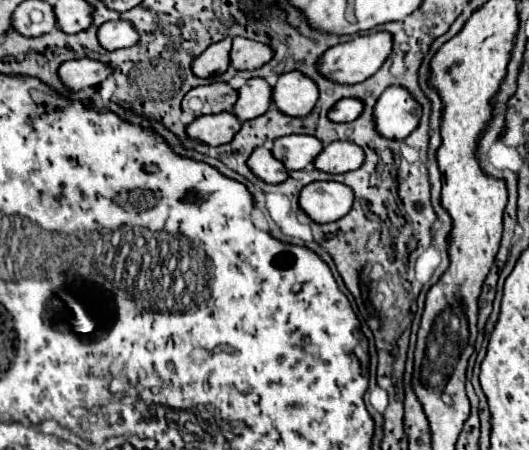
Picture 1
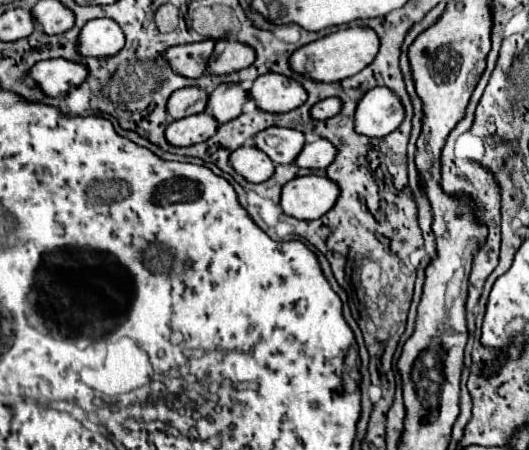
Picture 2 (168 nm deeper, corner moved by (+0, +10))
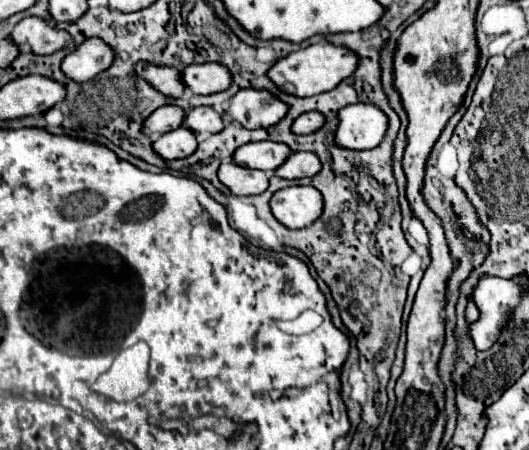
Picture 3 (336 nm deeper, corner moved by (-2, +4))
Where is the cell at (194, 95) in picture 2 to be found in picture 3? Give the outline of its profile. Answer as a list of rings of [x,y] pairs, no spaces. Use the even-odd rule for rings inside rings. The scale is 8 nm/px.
[[[163,105],[163,107],[159,107],[157,111],[153,111],[151,117],[143,123],[143,131],[145,131],[145,133],[147,133],[147,129],[149,129],[151,133],[155,133],[155,131],[159,131],[159,133],[173,131],[173,129],[181,127],[183,115],[187,115],[185,109],[175,107],[175,105]]]

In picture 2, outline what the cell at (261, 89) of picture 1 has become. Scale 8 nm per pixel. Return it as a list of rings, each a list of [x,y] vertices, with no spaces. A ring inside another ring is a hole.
[[[219,85],[207,99],[205,111],[213,115],[213,119],[223,125],[235,117],[241,115],[243,103],[249,99],[245,97],[247,91],[241,89],[241,85]]]

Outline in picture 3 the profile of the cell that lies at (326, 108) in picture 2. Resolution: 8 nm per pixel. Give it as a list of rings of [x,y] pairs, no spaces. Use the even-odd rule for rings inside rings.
[[[309,111],[309,113],[303,113],[295,119],[293,123],[293,133],[297,135],[309,135],[309,133],[315,133],[317,129],[321,129],[325,123],[323,115],[319,111]]]

